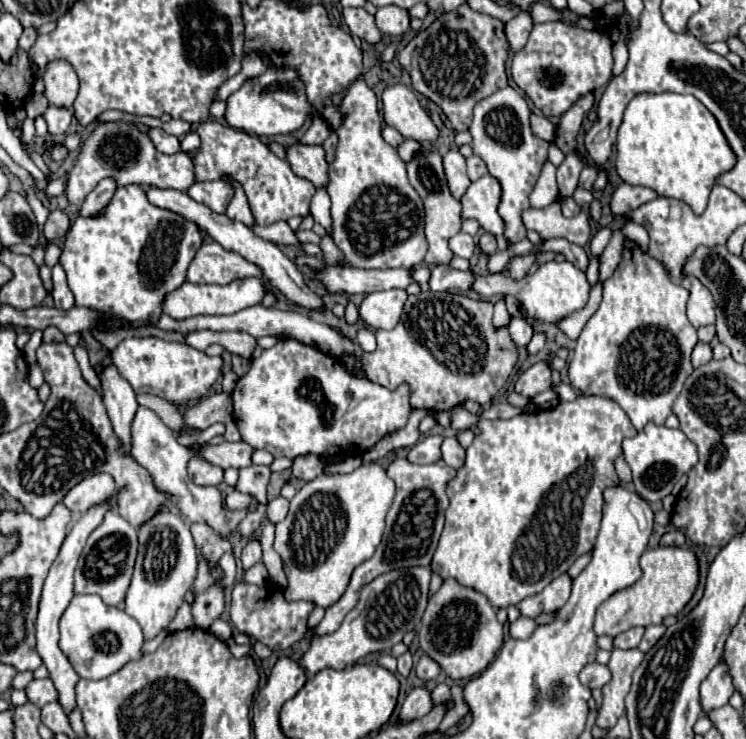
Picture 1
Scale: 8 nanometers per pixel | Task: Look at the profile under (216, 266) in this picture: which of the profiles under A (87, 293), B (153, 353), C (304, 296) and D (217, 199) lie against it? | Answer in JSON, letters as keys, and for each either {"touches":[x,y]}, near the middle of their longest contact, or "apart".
{"A":{"touches":[191,261]},"B":"apart","C":{"touches":[241,255]},"D":"apart"}

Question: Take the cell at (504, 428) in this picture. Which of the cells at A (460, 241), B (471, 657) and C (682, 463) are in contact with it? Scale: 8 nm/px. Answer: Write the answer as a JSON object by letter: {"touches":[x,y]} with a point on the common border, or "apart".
{"A":"apart","B":{"touches":[474,588]},"C":{"touches":[625,458]}}

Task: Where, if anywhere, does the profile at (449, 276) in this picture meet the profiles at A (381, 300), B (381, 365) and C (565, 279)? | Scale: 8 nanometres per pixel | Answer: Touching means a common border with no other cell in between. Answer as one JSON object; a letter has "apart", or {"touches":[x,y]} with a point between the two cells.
{"A":"apart","B":{"touches":[446,291]},"C":{"touches":[472,283]}}

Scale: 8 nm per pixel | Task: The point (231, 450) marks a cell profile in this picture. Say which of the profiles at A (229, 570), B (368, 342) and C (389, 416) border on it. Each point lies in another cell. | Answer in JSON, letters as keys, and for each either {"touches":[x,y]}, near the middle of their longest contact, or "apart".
{"A":"apart","B":"apart","C":{"touches":[248,443]}}

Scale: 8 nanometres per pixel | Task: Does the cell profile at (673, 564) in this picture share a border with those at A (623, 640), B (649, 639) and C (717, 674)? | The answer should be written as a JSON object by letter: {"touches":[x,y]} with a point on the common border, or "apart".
{"A":{"touches":[629,629]},"B":{"touches":[654,624]},"C":"apart"}

